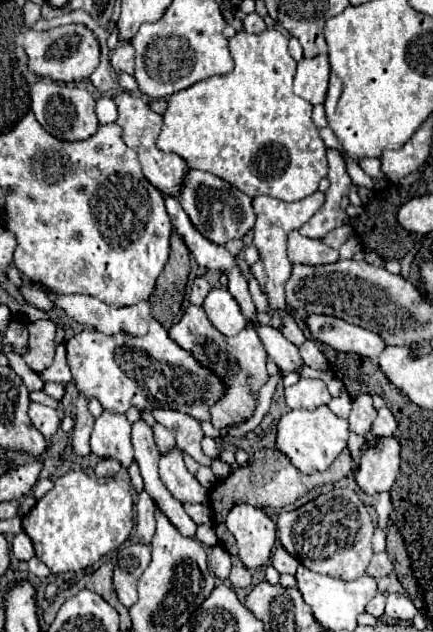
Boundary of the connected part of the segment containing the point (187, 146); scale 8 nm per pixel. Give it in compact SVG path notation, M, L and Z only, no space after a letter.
M265 29L259 35L237 31L235 37L229 39L229 49L235 61L233 71L203 79L169 97L157 147L177 153L191 169L221 177L251 199L269 195L281 201L299 201L315 193L319 181L327 175L327 147L311 119L313 105L293 93L297 63L287 51L287 37L277 29Z

